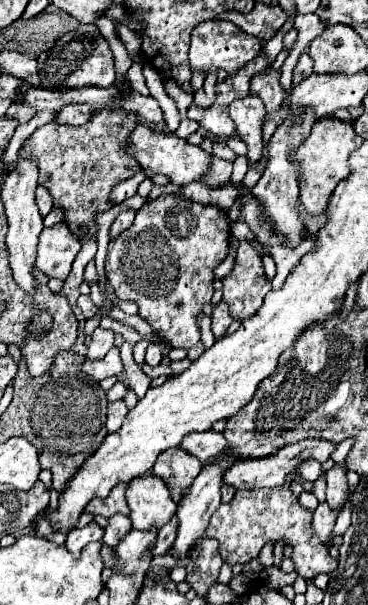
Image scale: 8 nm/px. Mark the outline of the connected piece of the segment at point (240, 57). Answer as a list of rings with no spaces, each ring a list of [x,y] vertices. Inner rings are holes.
[[[212,19],[204,21],[192,31],[190,39],[190,67],[192,71],[216,71],[216,69],[226,69],[228,73],[234,73],[248,61],[252,61],[262,49],[262,39],[244,33],[240,27],[236,27],[232,21],[222,21],[222,19]]]

